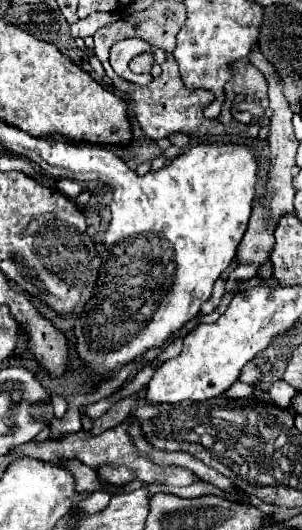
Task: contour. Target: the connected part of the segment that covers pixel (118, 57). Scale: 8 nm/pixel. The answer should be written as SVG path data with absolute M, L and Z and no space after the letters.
M124 38L120 42L116 42L112 48L110 48L110 66L114 68L114 72L118 76L122 76L124 80L130 80L134 84L150 84L152 82L152 74L150 72L144 72L144 74L134 74L130 72L128 64L134 56L142 54L142 52L150 52L154 56L154 62L156 64L162 64L164 62L164 52L156 46L152 46L150 42L142 40L142 38Z

